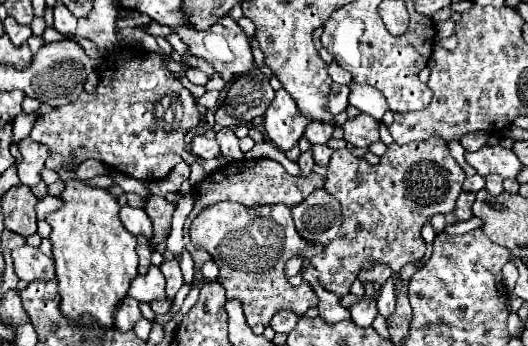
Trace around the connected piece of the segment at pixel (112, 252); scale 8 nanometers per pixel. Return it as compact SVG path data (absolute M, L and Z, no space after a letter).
M67 180L65 190L59 194L63 198L63 206L51 214L47 214L47 224L51 226L51 244L53 244L53 260L57 266L59 294L61 294L61 312L69 318L81 318L83 314L91 314L95 322L105 328L113 326L113 312L123 296L127 296L127 288L131 278L137 276L137 240L123 228L119 218L119 202L105 188L89 186L81 180Z

